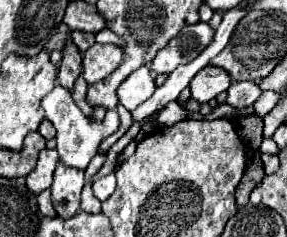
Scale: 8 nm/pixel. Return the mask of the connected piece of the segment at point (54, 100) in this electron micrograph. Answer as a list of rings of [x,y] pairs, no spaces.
[[[55,85],[55,89],[45,95],[45,99],[41,101],[41,107],[45,109],[45,117],[55,125],[57,129],[57,151],[59,151],[59,157],[65,165],[71,165],[71,167],[79,167],[79,169],[85,169],[89,165],[89,161],[97,155],[97,151],[91,151],[91,145],[99,145],[107,135],[115,133],[119,129],[119,115],[117,115],[117,109],[111,109],[107,111],[103,123],[97,123],[95,119],[87,119],[81,109],[73,103],[73,97],[67,89]]]

